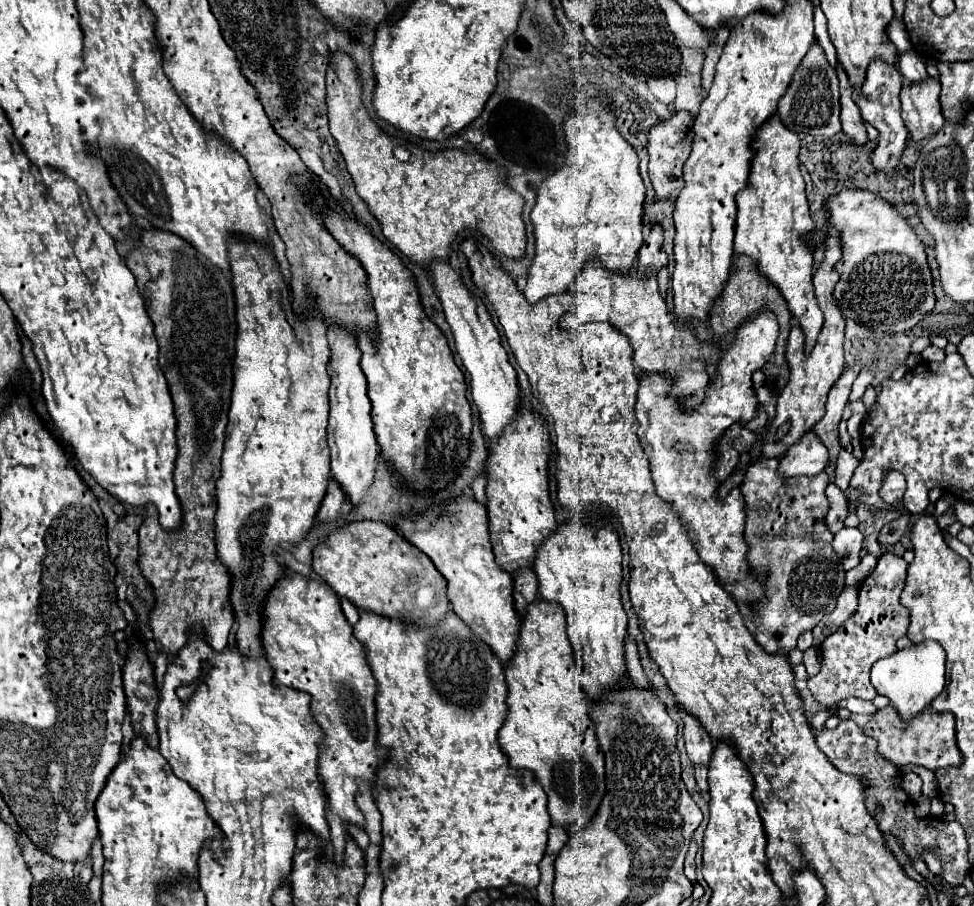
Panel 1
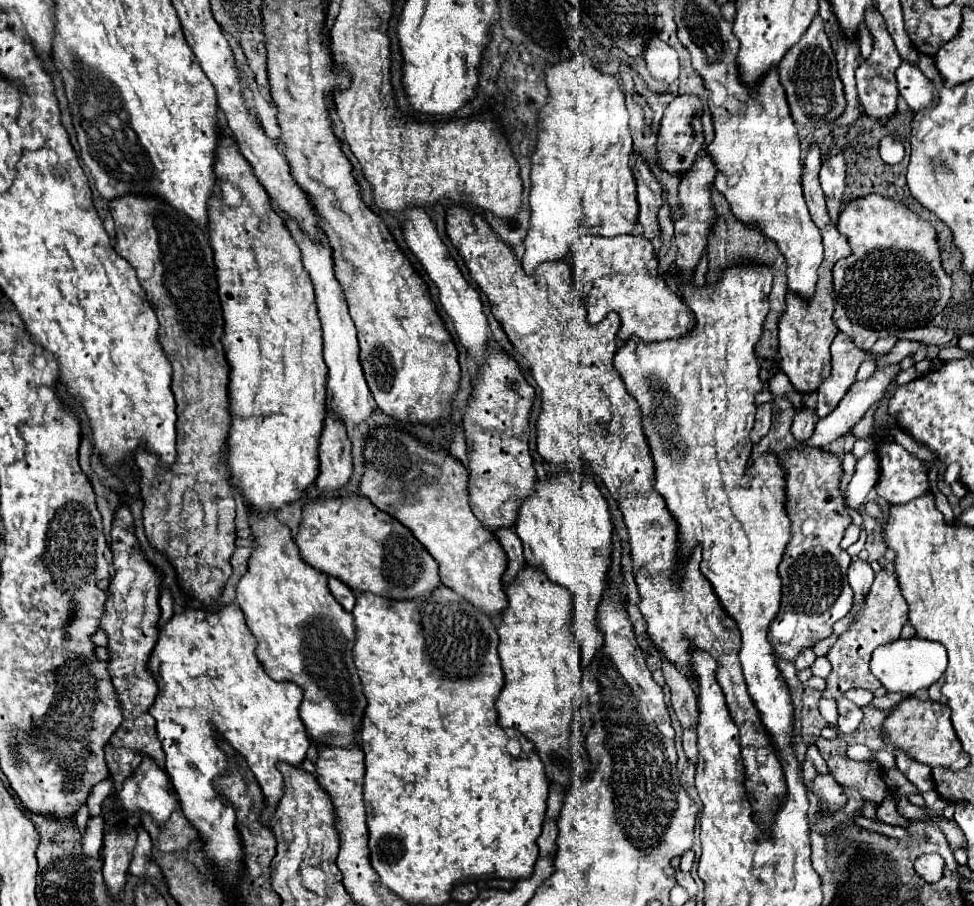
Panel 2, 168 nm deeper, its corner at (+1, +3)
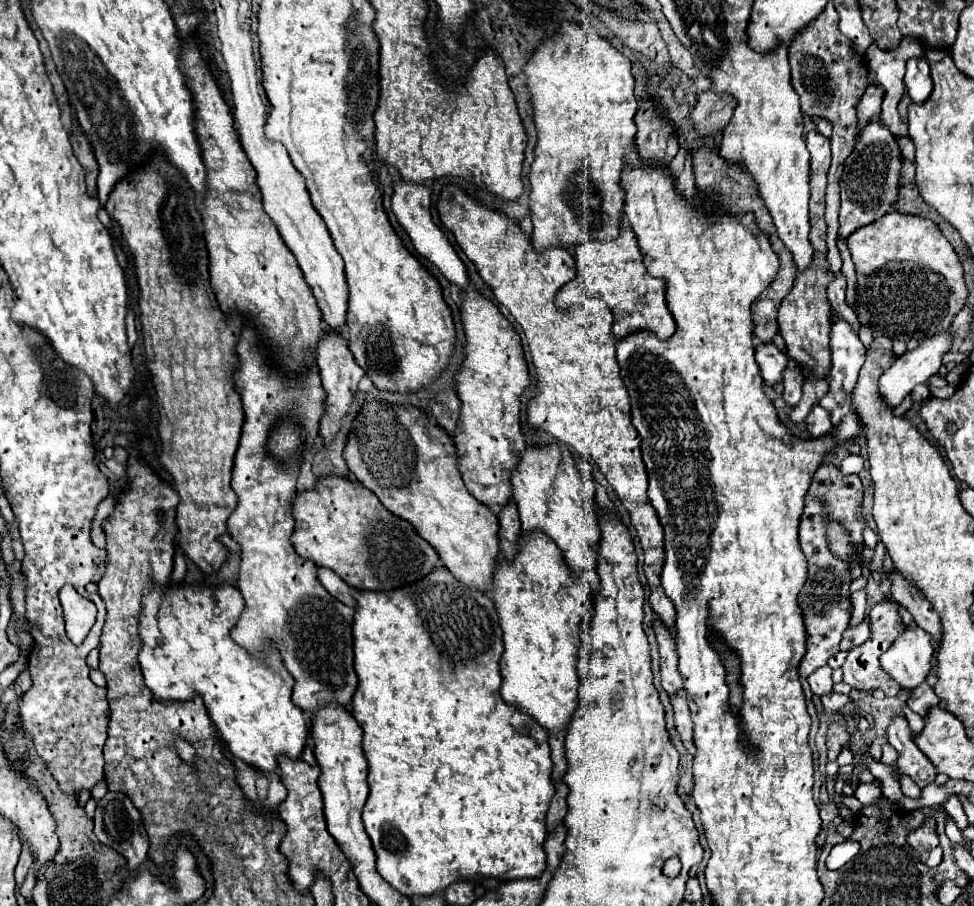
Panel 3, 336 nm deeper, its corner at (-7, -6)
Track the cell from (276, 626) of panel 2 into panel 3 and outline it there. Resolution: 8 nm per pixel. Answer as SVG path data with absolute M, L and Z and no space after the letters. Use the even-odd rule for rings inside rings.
M242 331L242 339L238 343L238 355L240 355L240 369L236 373L236 389L242 395L244 403L244 425L242 425L242 437L240 447L234 457L234 469L232 469L232 489L238 495L238 505L234 513L228 519L228 531L234 537L234 541L242 547L242 563L240 563L240 579L238 589L244 597L244 613L238 621L238 627L232 631L234 641L240 643L260 659L262 651L270 649L272 645L278 649L284 667L294 677L294 705L300 709L308 709L312 715L316 715L322 707L336 703L344 707L346 711L352 709L352 697L358 689L358 677L354 671L354 641L352 641L352 625L354 625L354 609L346 607L338 599L334 599L320 583L318 567L302 557L292 547L292 533L294 533L294 517L292 517L292 501L296 497L296 479L298 479L298 467L278 467L270 455L266 455L266 435L270 433L270 427L274 425L274 419L282 419L282 415L292 409L296 411L298 419L304 423L306 431L306 447L302 451L300 461L310 453L316 437L318 437L318 419L322 411L322 381L318 379L318 367L306 375L306 381L300 389L286 387L266 363L262 363L262 355L258 355L258 347L254 347L254 335L250 331Z

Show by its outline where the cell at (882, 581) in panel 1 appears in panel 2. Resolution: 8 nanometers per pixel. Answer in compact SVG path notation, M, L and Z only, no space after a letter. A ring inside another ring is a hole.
M882 570L876 574L874 584L870 588L870 592L866 594L866 606L862 610L862 616L856 624L850 626L848 632L844 632L838 642L832 646L832 650L826 654L826 658L832 664L832 674L826 678L828 680L828 688L822 692L824 698L834 698L838 704L838 732L840 734L852 734L858 724L862 722L864 712L854 706L852 702L848 702L844 698L844 692L850 688L868 688L868 690L876 690L882 684L878 682L878 678L870 672L870 654L876 646L880 644L888 644L892 640L900 638L900 630L902 626L908 622L908 606L906 600L900 594L896 576Z

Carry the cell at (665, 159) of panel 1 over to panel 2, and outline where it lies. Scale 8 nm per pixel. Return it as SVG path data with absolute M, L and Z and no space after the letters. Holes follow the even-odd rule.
M694 94L676 96L670 102L670 106L664 110L664 118L660 124L660 134L658 134L658 150L660 150L660 166L666 172L682 174L692 166L694 156L702 148L702 142L704 142L700 114L702 114L702 98Z

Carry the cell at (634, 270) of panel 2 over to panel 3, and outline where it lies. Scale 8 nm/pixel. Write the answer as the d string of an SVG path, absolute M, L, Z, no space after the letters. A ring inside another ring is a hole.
M622 225L616 241L586 241L582 245L576 245L576 265L578 275L570 281L570 285L566 285L566 289L556 295L556 305L562 311L566 311L570 305L578 305L582 295L590 295L602 299L614 313L614 335L618 339L624 339L638 331L650 331L656 333L658 339L666 341L676 333L676 321L668 311L664 299L664 283L662 279L648 275L642 263L642 251L630 227Z

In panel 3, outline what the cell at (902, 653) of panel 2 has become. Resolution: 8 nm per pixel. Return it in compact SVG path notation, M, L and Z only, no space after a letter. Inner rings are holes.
M906 627L904 635L880 657L880 665L902 689L912 691L930 675L932 659L934 647L930 635L920 627Z

